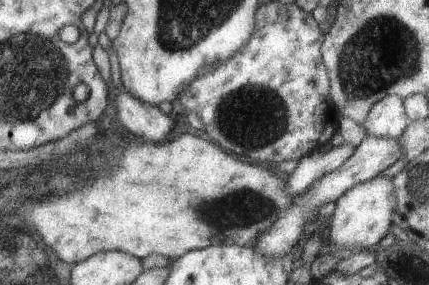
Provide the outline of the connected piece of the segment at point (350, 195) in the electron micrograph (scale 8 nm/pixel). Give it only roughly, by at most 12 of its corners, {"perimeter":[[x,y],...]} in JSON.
{"perimeter":[[377,175],[336,198],[326,238],[373,247],[396,209],[391,178]]}

